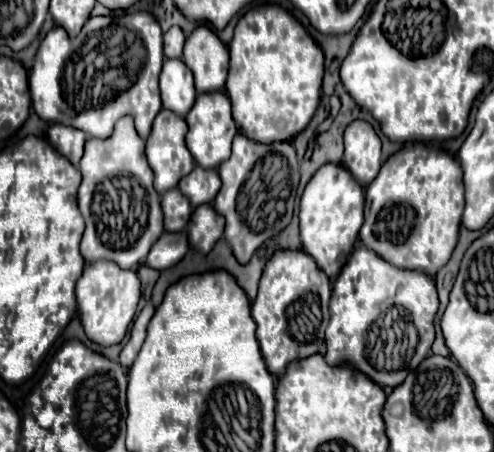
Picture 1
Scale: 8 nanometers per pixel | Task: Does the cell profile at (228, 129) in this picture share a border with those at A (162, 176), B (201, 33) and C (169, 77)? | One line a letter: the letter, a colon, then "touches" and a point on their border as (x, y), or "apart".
A: touches (185, 142)
B: touches (210, 91)
C: touches (191, 106)

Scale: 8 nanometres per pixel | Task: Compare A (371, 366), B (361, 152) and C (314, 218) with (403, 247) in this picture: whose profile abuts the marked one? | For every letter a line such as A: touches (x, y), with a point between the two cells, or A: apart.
A: touches (394, 265)
B: touches (376, 175)
C: touches (363, 215)

